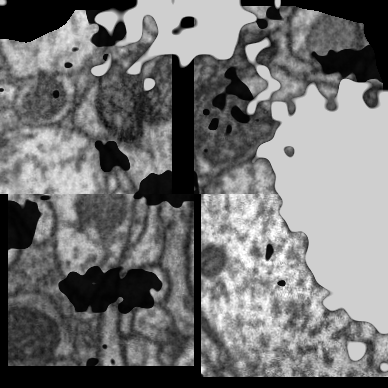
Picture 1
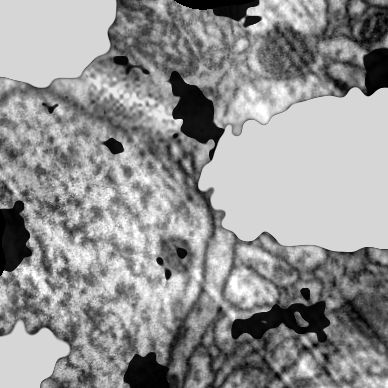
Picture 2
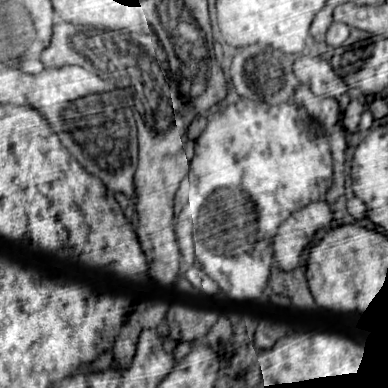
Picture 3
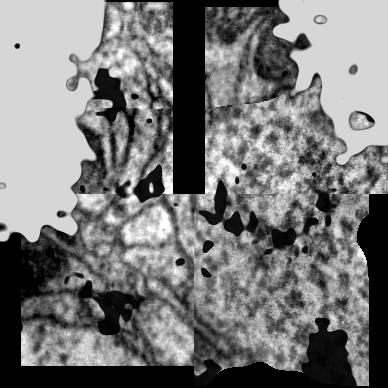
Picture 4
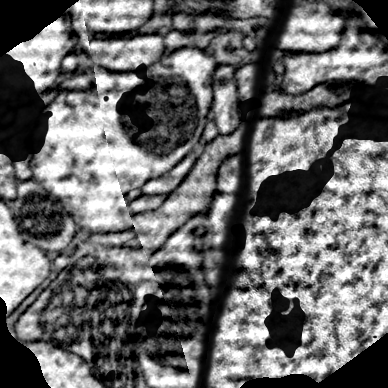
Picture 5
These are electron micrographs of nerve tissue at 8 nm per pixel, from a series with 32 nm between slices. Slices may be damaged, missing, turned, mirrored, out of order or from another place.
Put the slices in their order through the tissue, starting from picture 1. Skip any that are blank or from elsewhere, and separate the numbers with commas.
1, 3, 5, 4, 2

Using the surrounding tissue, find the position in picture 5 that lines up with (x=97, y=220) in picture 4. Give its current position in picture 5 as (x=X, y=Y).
(x=218, y=56)

